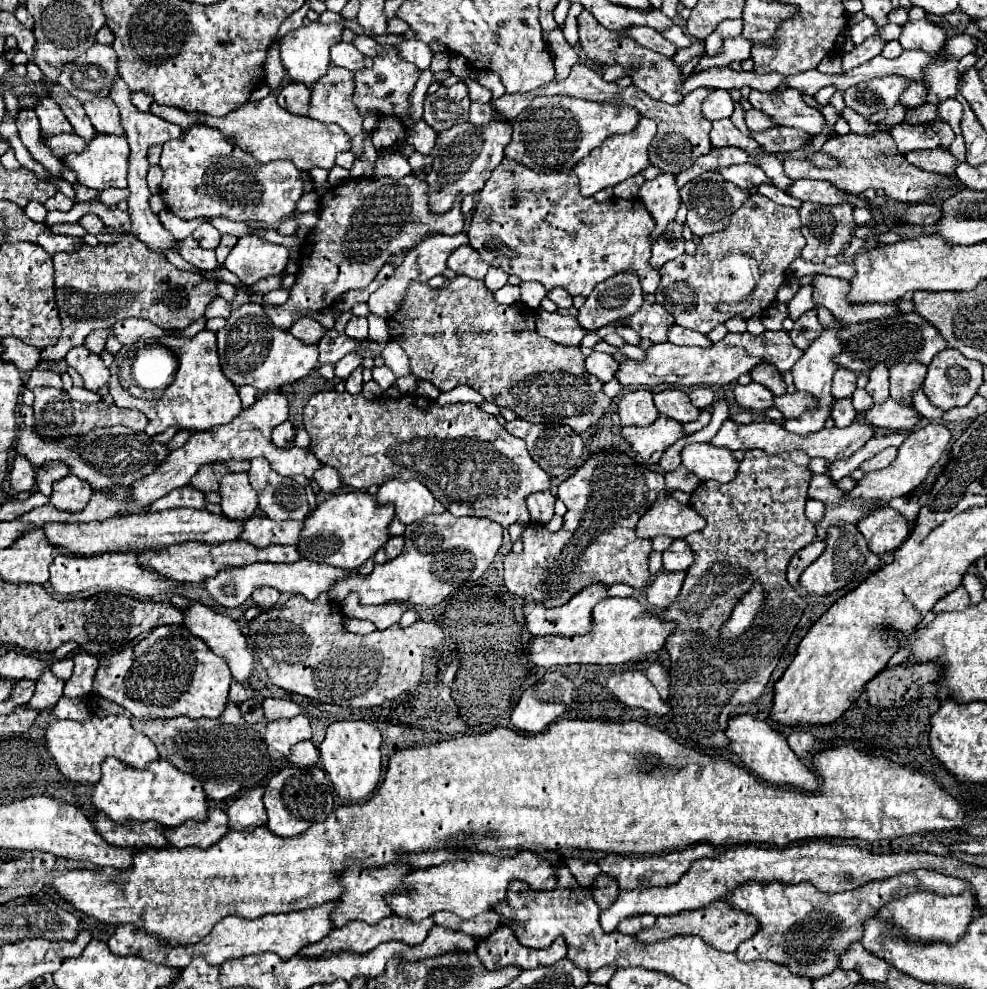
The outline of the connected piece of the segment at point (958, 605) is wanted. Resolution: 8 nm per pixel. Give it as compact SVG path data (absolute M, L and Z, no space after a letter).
M964 585L956 587L954 591L950 591L946 597L942 597L936 605L934 605L934 611L940 613L940 611L962 611L970 605L970 595L968 591L964 589Z

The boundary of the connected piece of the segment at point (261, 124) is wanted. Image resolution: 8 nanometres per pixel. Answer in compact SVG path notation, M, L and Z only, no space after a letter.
M270 93L268 97L264 97L260 101L246 101L224 117L212 117L206 113L188 113L180 107L158 105L158 103L152 103L150 112L154 113L156 117L162 117L170 123L180 125L184 129L182 137L188 133L188 129L192 125L198 125L198 123L208 125L208 127L218 129L234 147L240 147L242 151L250 153L258 163L286 159L286 161L292 161L300 171L310 171L312 167L332 169L336 155L340 151L350 149L348 135L338 125L324 125L310 117L292 115L276 103L274 93Z

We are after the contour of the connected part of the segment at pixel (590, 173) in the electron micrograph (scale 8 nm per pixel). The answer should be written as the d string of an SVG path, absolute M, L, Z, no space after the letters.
M642 117L638 121L634 131L610 135L598 149L594 149L588 157L580 159L576 163L576 167L572 169L574 175L580 179L580 193L584 193L584 197L590 197L596 191L606 189L606 187L614 187L614 185L626 181L628 177L640 173L648 165L652 165L650 155L648 155L648 147L652 143L654 135L656 135L656 123L652 119L646 119L646 117Z

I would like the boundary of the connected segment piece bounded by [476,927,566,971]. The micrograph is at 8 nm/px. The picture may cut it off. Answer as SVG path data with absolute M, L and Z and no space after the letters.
M504 927L504 929L496 929L492 937L480 941L476 955L488 971L502 971L506 967L516 967L520 971L526 971L526 969L536 969L536 967L554 963L556 955L558 957L566 955L566 949L562 939L554 941L554 947L548 947L548 949L524 947L518 943L514 931Z

